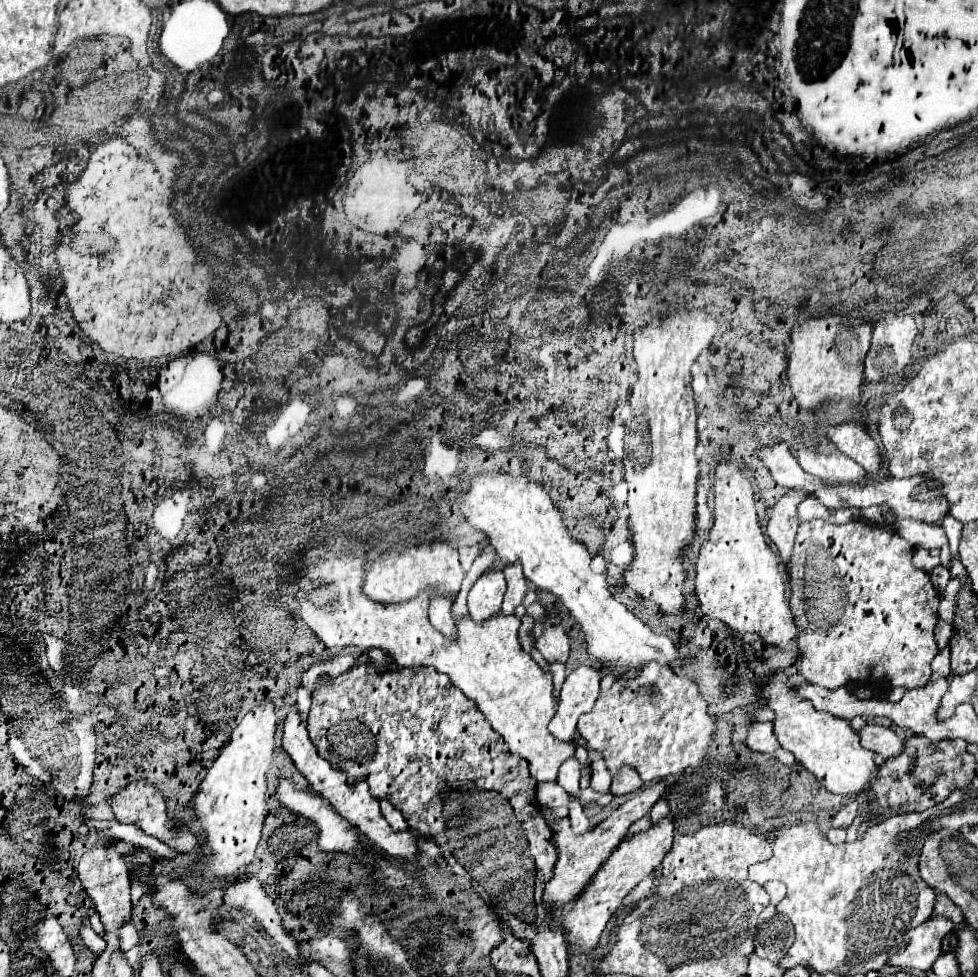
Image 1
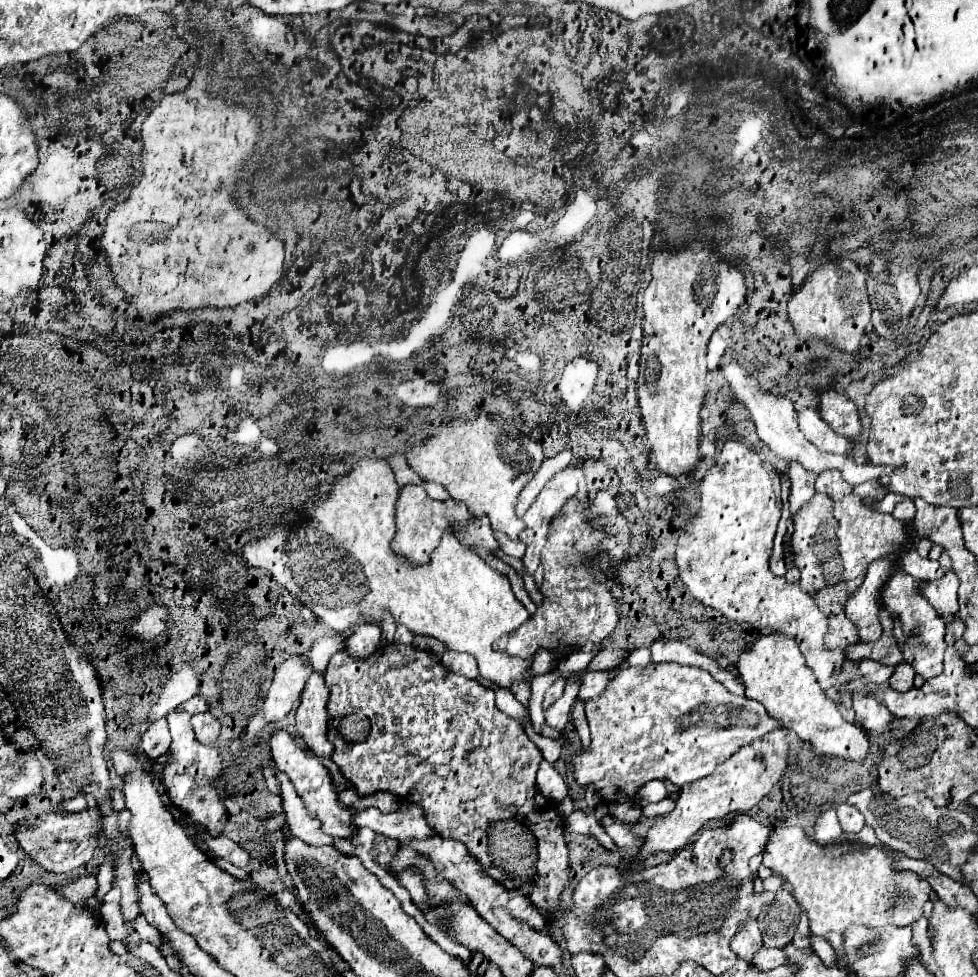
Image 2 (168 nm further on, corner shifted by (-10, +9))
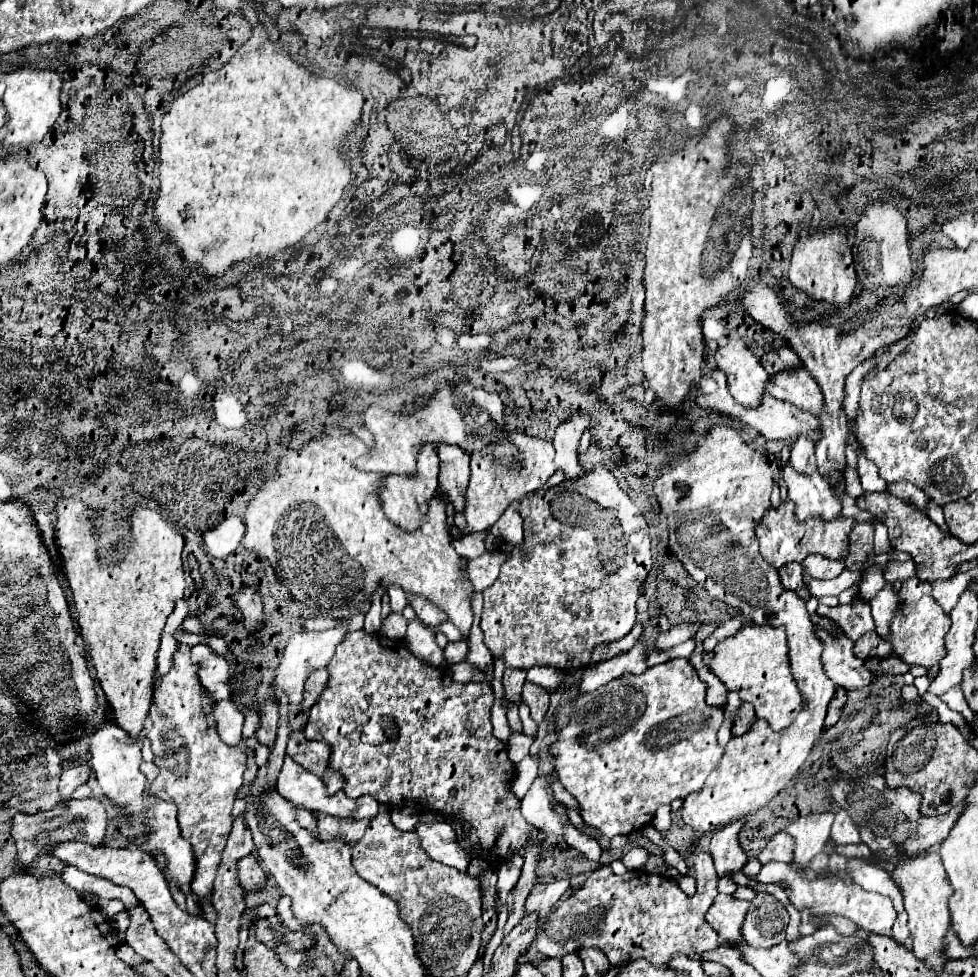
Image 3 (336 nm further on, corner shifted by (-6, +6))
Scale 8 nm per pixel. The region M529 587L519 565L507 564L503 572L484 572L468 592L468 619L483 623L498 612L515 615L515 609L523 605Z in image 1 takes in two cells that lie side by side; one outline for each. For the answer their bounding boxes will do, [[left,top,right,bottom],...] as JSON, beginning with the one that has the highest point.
[[501,564,530,615],[468,570,506,623]]

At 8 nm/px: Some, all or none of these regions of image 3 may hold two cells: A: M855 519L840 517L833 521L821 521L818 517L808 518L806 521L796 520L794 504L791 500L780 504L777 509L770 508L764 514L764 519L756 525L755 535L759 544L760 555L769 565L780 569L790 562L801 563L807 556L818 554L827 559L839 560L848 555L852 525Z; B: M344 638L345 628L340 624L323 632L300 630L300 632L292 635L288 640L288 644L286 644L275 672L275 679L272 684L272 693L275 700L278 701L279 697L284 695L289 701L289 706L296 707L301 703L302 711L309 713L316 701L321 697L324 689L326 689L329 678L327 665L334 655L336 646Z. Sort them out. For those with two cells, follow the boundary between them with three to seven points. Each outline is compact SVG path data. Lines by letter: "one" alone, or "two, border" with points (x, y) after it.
A: one
B: two, border (326, 668), (316, 669), (307, 678), (303, 686), (301, 703)

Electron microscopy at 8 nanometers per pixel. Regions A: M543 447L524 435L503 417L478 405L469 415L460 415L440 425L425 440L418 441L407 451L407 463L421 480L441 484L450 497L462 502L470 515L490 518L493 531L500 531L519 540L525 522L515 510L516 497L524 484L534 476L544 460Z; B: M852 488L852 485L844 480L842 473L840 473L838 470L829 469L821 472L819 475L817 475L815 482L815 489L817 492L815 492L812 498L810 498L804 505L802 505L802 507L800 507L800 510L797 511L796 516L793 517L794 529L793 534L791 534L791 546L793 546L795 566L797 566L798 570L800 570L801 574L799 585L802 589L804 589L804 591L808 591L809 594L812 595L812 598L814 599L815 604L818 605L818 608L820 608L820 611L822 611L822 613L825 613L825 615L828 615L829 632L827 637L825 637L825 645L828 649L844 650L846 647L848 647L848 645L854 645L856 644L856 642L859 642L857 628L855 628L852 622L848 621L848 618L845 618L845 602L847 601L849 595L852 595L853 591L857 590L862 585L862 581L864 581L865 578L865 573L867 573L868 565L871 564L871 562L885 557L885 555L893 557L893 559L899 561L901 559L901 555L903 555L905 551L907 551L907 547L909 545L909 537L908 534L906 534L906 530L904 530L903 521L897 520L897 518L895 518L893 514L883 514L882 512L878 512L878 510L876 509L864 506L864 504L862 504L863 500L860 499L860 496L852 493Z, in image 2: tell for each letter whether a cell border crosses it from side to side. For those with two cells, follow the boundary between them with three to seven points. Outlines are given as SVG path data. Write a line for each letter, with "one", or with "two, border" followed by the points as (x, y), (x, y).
A: one
B: two, border (817, 491), (822, 491), (835, 500), (851, 493)

